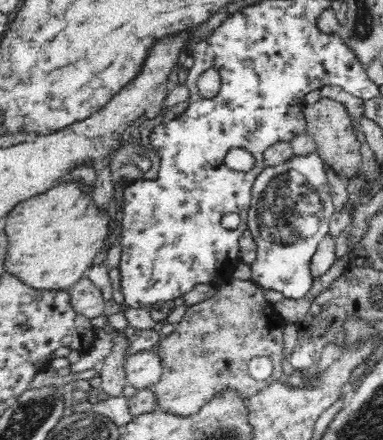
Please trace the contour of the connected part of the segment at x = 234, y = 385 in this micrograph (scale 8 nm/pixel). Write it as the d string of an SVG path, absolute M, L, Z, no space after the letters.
M231 278L220 284L212 297L188 307L174 331L164 336L154 348L162 360L160 380L151 387L158 401L156 410L190 416L196 414L213 396L221 395L226 389L240 391L240 395L248 399L258 394L270 382L260 382L250 376L250 360L256 356L270 358L274 362L275 372L272 381L282 378L282 367L278 366L278 362L281 362L280 356L283 356L286 325L285 320L274 310L274 305L264 297L264 289L251 279Z

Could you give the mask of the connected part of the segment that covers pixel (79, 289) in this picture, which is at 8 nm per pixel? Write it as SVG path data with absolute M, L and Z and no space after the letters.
M82 277L68 291L70 293L70 305L74 307L76 312L88 318L103 314L106 300L102 297L102 289L96 287L90 278Z

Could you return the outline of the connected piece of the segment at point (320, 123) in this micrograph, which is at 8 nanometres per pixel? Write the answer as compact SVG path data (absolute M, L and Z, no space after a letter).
M320 98L315 104L304 105L306 132L312 136L316 144L316 152L340 178L348 181L359 174L361 168L361 143L358 141L350 115L344 105L336 100Z

